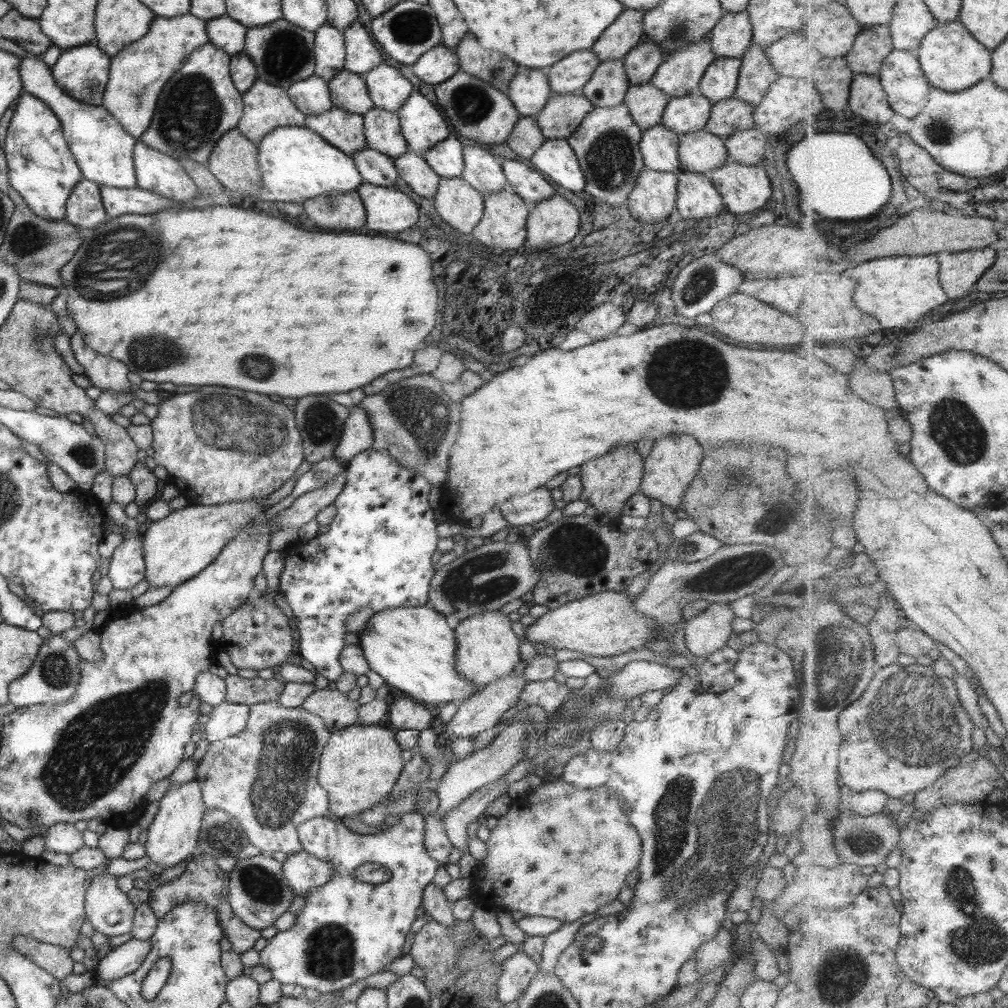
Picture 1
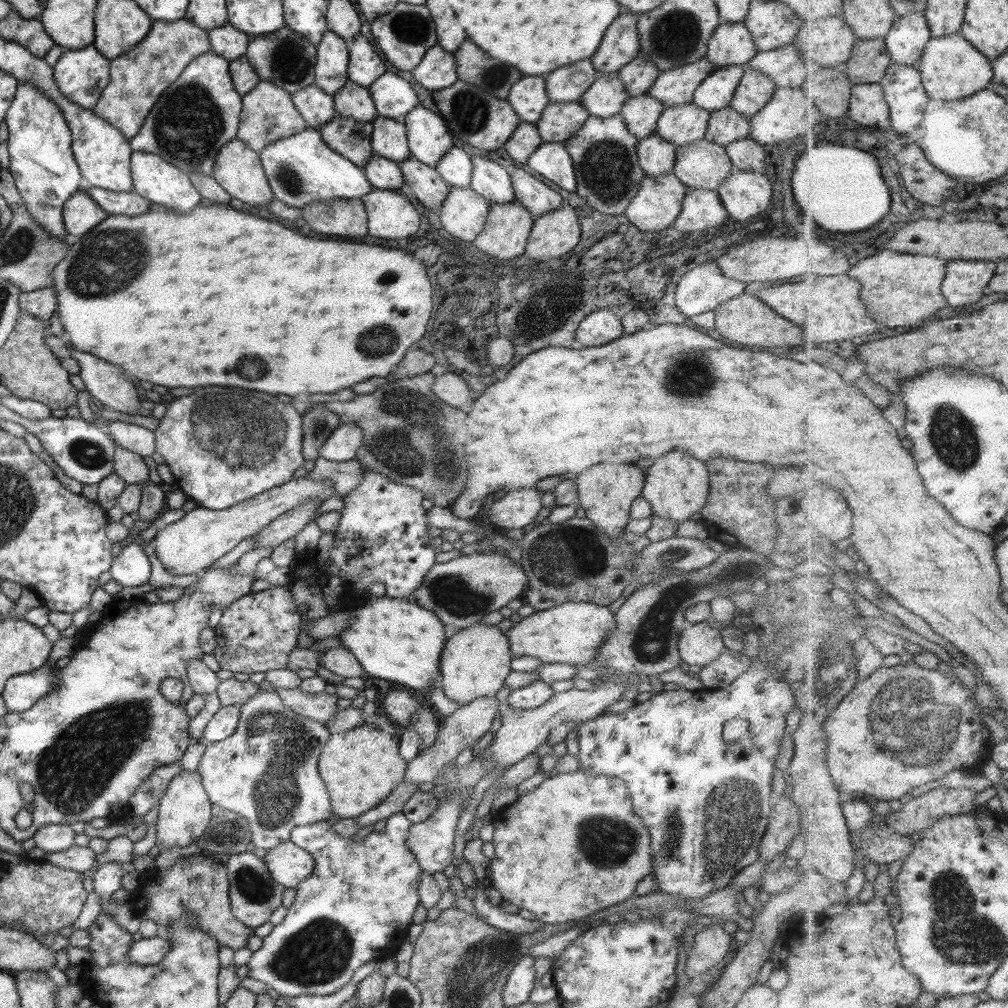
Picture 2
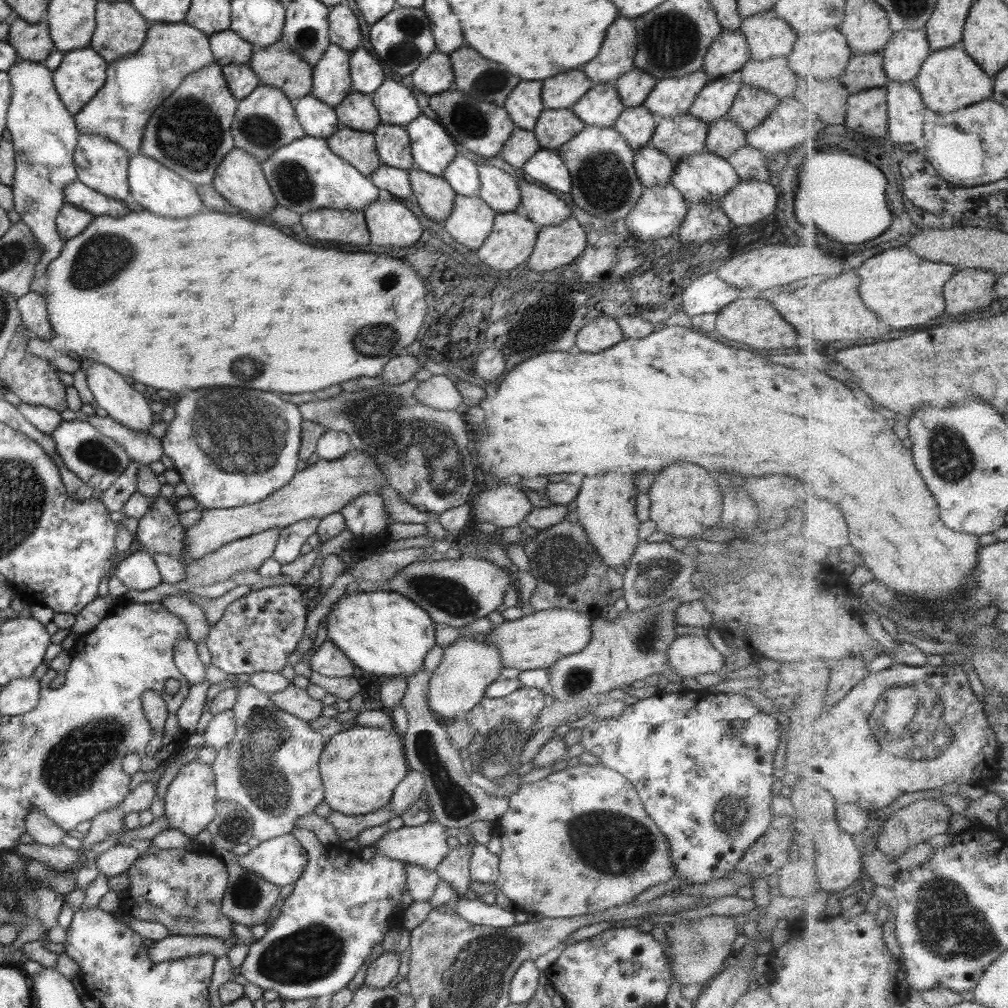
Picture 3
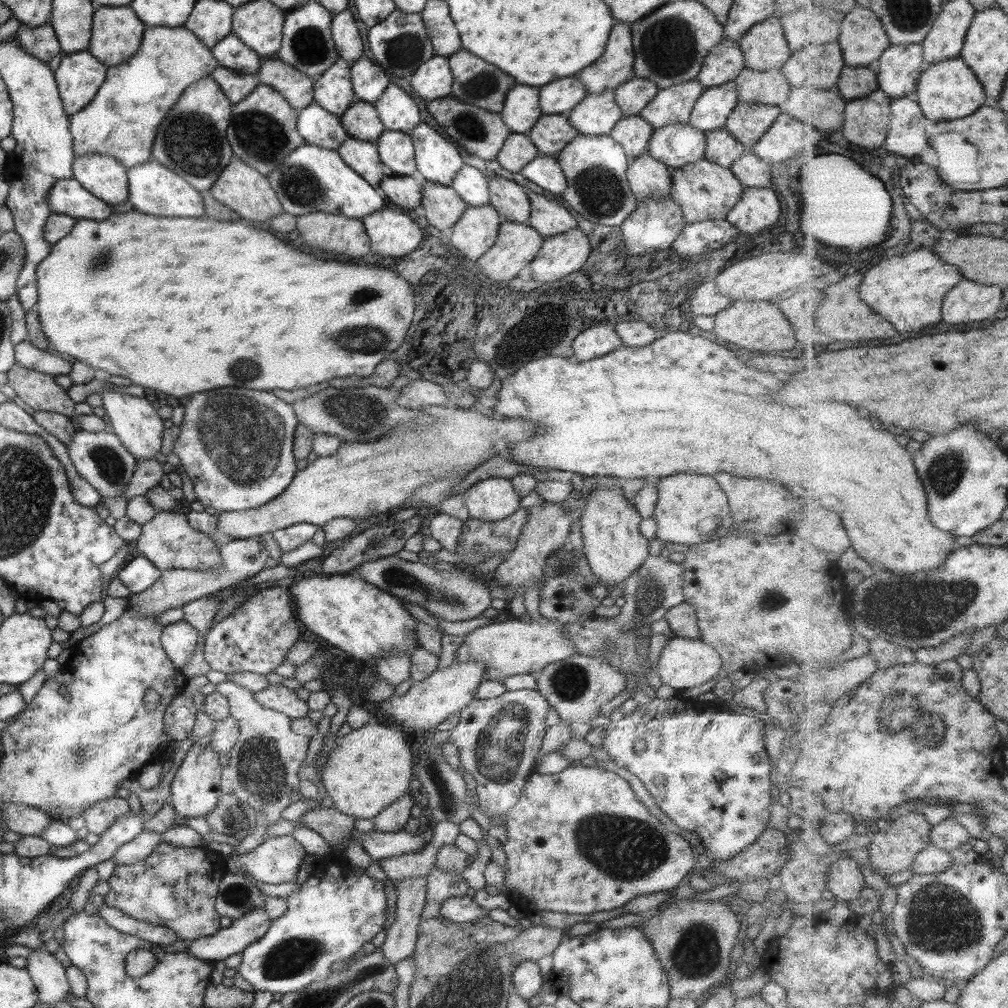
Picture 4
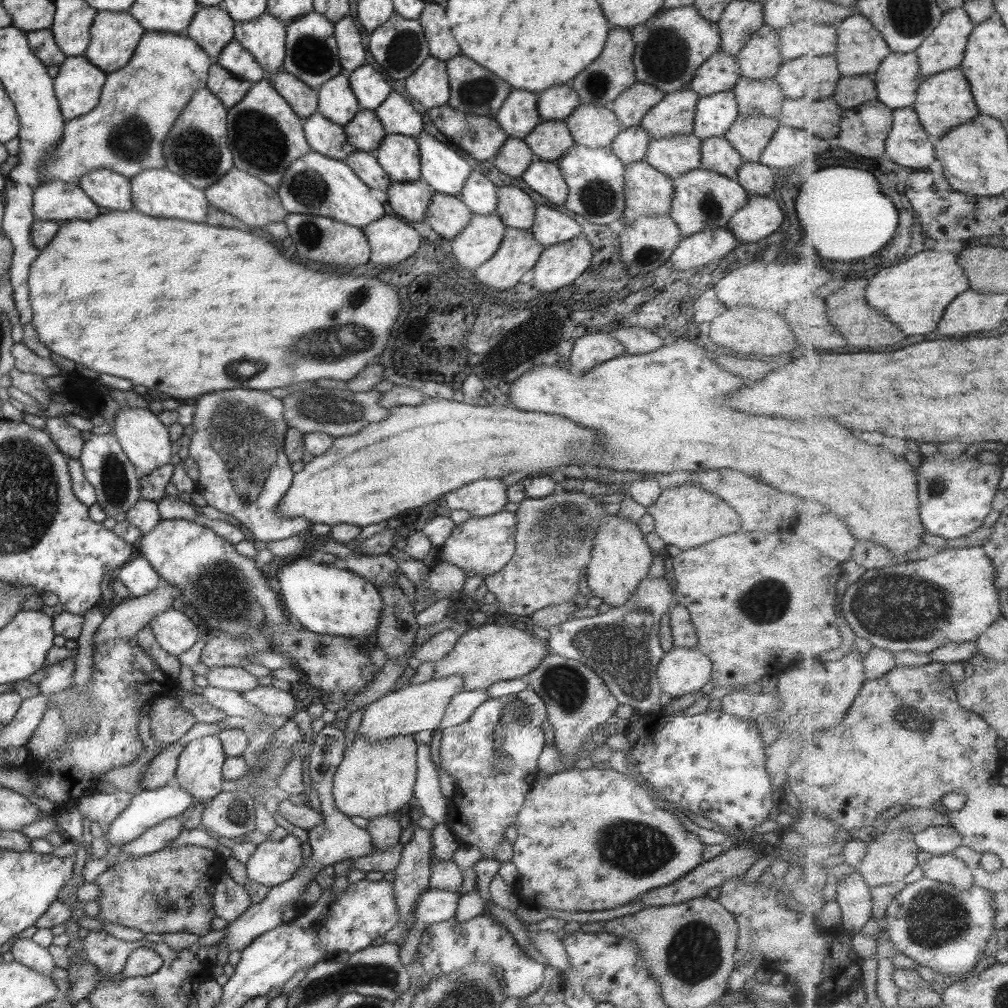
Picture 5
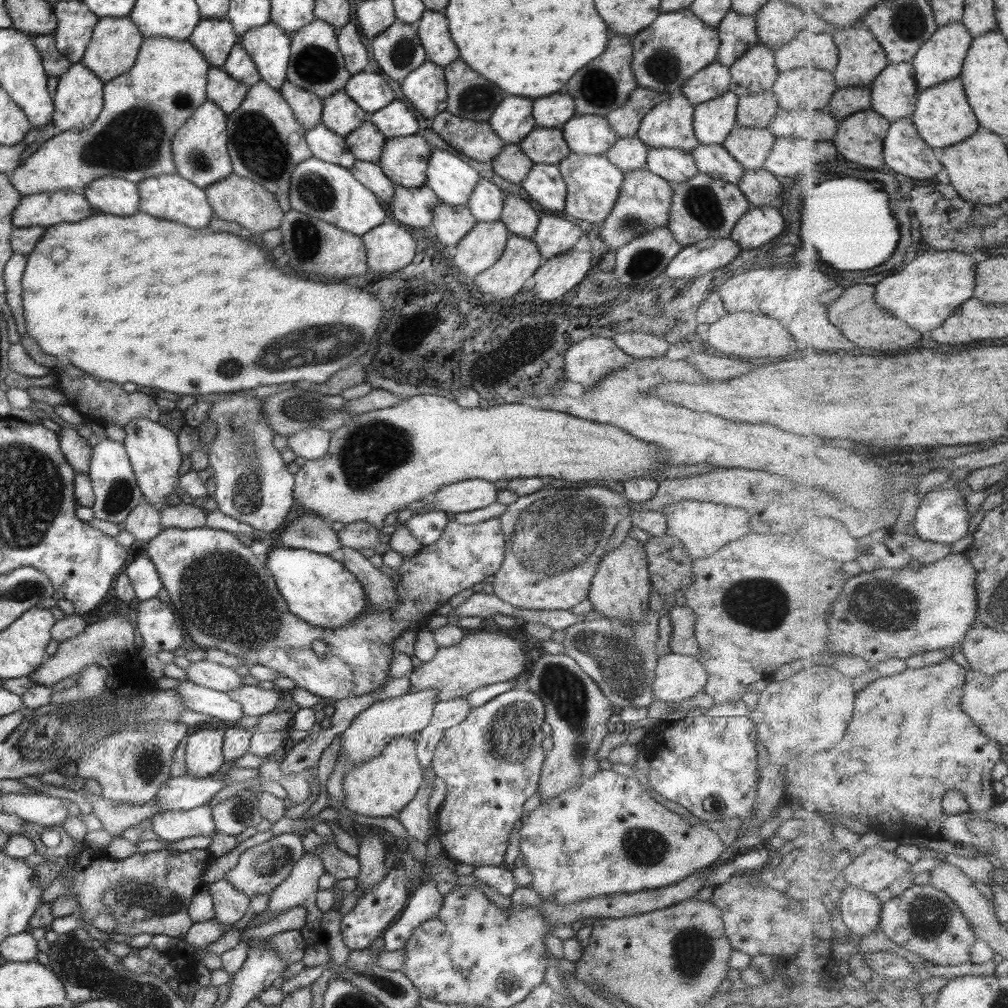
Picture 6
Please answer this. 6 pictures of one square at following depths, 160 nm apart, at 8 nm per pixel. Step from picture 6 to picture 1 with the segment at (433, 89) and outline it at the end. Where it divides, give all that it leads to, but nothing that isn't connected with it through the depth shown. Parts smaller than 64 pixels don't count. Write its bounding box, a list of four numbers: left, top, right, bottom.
[411,44,460,84]

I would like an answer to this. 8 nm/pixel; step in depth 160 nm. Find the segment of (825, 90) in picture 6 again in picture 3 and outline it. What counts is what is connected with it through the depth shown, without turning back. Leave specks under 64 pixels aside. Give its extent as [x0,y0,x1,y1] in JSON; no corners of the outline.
[787,27,854,80]

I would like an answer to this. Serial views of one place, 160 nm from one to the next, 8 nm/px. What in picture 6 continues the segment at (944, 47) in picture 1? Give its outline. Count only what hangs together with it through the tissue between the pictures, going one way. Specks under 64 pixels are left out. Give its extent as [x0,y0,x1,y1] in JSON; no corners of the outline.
[913,77,981,149]

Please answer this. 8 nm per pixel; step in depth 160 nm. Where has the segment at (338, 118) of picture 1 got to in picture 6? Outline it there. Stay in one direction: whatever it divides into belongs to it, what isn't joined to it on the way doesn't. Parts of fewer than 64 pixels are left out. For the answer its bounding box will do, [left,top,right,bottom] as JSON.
[350,160,394,204]

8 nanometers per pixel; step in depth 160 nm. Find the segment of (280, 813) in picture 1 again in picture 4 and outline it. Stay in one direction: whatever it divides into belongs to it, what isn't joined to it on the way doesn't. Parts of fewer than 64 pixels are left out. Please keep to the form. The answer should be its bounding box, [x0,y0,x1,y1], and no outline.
[215,680,310,829]

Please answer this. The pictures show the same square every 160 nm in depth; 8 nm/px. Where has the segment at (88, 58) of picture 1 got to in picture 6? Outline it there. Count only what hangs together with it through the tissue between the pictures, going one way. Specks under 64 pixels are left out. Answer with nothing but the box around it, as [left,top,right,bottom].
[51,63,102,133]

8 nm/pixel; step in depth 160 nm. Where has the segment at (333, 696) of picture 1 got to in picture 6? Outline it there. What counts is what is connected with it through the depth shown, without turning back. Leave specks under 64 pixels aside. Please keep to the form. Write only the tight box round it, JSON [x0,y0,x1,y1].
[227,685,278,716]

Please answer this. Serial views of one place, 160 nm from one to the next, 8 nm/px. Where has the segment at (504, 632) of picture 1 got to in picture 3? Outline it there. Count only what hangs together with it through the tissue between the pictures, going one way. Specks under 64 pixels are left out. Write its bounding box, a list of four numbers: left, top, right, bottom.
[427,640,502,721]

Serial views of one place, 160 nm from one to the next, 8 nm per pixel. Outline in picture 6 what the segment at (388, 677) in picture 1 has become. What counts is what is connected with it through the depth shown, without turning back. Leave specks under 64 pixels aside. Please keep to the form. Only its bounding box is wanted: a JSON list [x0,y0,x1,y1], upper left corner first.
[263,547,369,628]

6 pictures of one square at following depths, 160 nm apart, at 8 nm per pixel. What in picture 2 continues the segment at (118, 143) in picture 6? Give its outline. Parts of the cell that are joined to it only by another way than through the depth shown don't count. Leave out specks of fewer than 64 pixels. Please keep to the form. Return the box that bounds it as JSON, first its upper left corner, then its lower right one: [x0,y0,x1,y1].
[90,18,210,139]

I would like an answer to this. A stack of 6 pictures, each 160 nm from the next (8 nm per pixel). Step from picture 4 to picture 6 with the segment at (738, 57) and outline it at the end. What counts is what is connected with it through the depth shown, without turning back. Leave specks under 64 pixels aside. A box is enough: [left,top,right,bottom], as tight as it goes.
[679,63,730,106]

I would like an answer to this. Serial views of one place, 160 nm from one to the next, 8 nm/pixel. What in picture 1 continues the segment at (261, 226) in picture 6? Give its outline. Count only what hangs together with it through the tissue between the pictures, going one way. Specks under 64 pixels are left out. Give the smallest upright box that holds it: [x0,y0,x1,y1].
[205,128,262,198]

